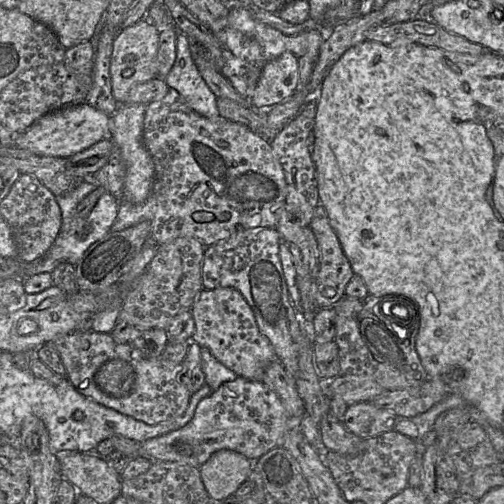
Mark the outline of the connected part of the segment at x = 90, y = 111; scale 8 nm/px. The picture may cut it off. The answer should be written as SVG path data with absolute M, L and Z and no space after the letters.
M85 102L41 116L15 139L14 146L41 156L69 158L105 139L110 132L111 116Z

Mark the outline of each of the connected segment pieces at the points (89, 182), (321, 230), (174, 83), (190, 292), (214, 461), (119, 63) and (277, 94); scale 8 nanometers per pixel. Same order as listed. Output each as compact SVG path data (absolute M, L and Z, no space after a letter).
M86 178L81 180L74 189L56 197L62 215L60 232L49 251L43 257L24 264L24 272L27 273L27 276L46 272L52 273L55 267L62 262L68 262L76 266L89 247L111 231L111 227L118 216L120 203L119 200L109 192L105 192L99 198L86 219L79 218L76 214L79 203L96 189L97 184L92 178Z
M319 203L310 223L320 250L320 270L317 276L317 309L334 307L342 300L345 289L355 273L340 241L329 223L325 208Z
M178 32L176 58L164 80L169 88L177 90L198 114L208 118L219 115L217 97L210 90L195 65L184 33Z
M179 237L157 246L156 256L127 292L118 320L137 328L166 330L177 315L191 310L204 289L204 249L201 242L194 237Z
M227 449L214 453L199 467L204 487L212 501L222 501L236 492L249 478L254 461Z
M141 20L120 30L114 40L110 74L114 99L119 105L126 103L130 89L139 83L157 77L159 30L146 20Z
M286 51L263 67L256 88L249 98L256 109L283 102L293 95L299 80L298 58Z

